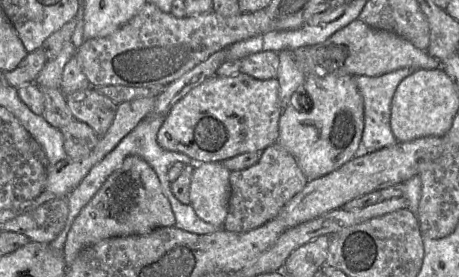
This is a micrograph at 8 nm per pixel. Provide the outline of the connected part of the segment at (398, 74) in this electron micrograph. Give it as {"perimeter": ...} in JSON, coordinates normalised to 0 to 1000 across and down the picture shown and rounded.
{"perimeter":[[[876,245],[828,274],[769,271],[793,365],[789,545],[813,549],[861,523],[852,455],[852,368],[871,296],[904,249]]]}

